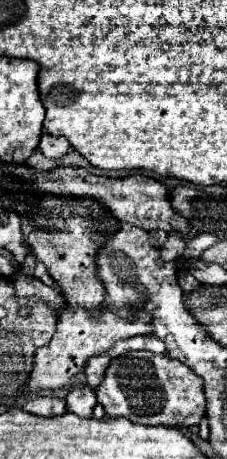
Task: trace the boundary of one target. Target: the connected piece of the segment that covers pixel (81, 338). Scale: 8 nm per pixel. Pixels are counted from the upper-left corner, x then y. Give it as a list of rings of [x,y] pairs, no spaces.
[[[65,309],[59,315],[57,331],[53,333],[49,345],[39,347],[35,353],[35,367],[33,367],[27,389],[29,393],[39,393],[39,389],[43,391],[63,389],[67,383],[73,381],[77,371],[85,369],[85,363],[93,353],[107,351],[119,339],[147,335],[147,333],[151,333],[151,317],[147,317],[147,313],[141,313],[141,315],[135,313],[135,321],[127,321],[125,317],[115,317],[111,309],[97,309],[95,313],[87,309],[75,309],[71,313],[71,309]]]

